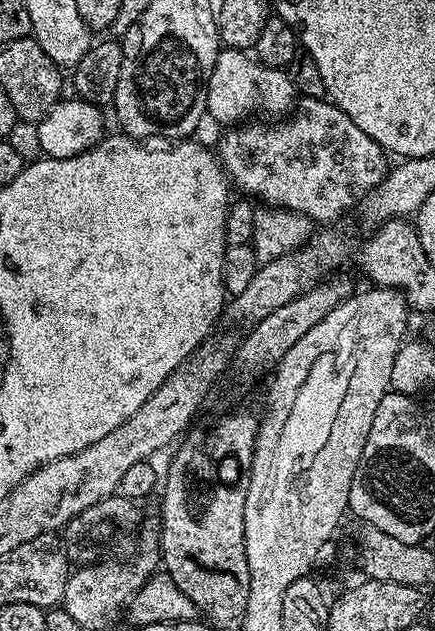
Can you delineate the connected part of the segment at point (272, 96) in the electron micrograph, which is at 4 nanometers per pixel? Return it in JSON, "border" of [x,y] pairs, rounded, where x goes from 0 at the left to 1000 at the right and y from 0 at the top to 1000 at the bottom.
{"border":[[[517,74],[492,97],[476,133],[474,160],[483,187],[487,184],[515,198],[536,198],[584,182],[653,184],[676,171],[683,149],[653,111],[602,103],[561,79]]]}

